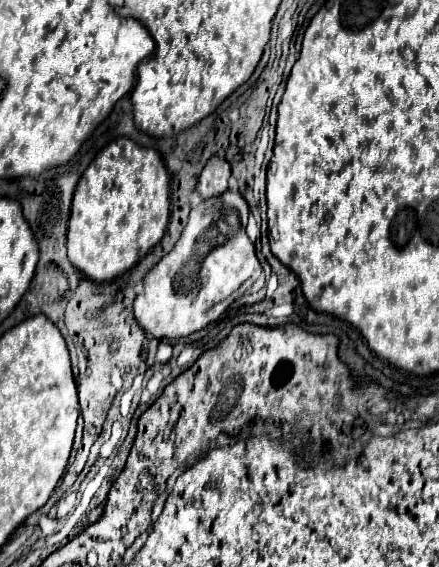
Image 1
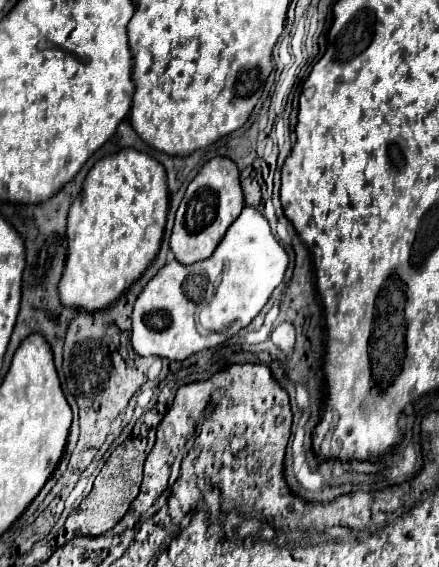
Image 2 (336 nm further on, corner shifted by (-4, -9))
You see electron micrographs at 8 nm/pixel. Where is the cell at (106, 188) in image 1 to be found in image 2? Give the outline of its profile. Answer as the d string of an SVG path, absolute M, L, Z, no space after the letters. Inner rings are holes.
M122 149L100 159L84 179L82 191L74 199L68 215L68 257L60 281L60 299L66 307L100 311L110 307L154 261L160 251L168 213L168 185L164 167L134 149Z

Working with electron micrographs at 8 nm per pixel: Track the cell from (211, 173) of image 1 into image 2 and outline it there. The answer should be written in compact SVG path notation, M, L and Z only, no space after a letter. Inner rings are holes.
M214 157L210 159L200 173L192 179L192 183L186 189L186 195L178 207L170 249L174 257L182 265L190 265L196 261L202 261L214 253L222 237L226 235L230 223L240 215L244 205L240 179L238 179L238 167L228 157Z

